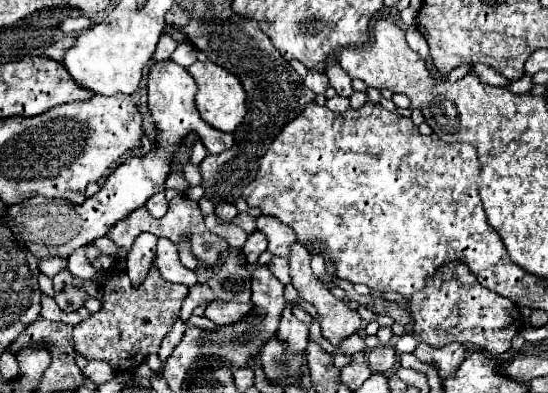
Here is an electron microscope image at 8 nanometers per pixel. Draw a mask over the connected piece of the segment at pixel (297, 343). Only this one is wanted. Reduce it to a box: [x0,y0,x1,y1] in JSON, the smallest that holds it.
[277,304,309,354]

